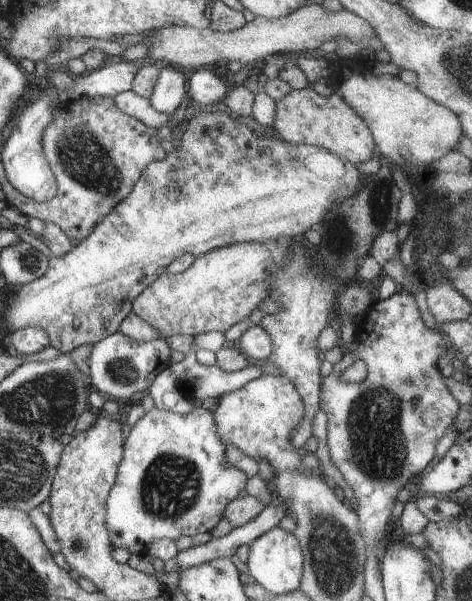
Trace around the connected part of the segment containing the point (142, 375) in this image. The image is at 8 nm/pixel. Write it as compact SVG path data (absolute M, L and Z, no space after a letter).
M116 332L92 347L89 357L88 382L93 390L105 398L115 398L118 403L130 403L149 390L155 377L169 367L172 342L164 338L153 341L138 341L126 337L122 332Z

